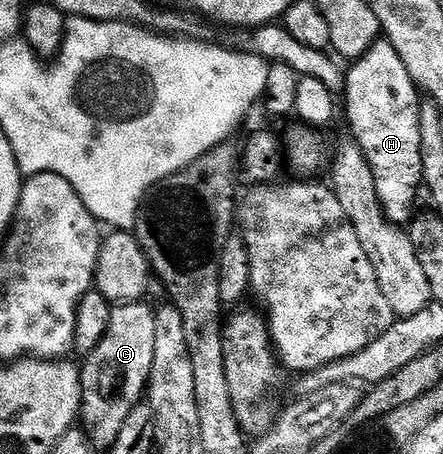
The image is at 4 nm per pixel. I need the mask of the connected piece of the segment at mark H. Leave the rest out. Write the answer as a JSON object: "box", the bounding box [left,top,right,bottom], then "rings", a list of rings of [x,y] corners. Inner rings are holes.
{"box":[345,40,423,225],"rings":[[[378,40],[363,57],[357,59],[345,73],[346,112],[350,120],[351,133],[363,149],[375,176],[377,201],[387,219],[394,225],[405,225],[414,208],[418,188],[423,185],[421,160],[421,116],[422,105],[419,91],[411,78],[411,69],[402,62],[399,49],[387,40]]]}

